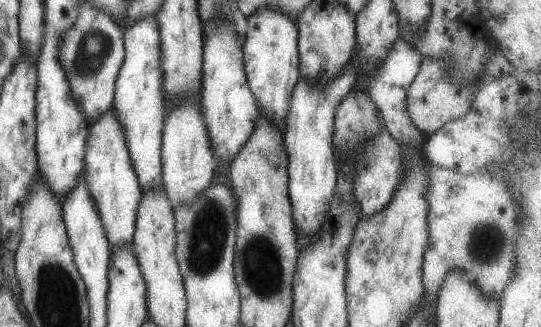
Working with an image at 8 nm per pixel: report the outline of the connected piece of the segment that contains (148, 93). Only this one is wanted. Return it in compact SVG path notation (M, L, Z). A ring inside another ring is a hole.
M141 16L123 32L123 62L114 82L114 94L111 108L123 126L125 146L133 172L139 182L139 190L157 190L162 186L162 168L160 160L163 119L163 72L159 70L159 27L157 17Z

